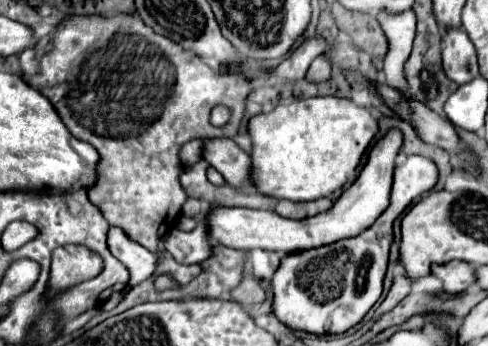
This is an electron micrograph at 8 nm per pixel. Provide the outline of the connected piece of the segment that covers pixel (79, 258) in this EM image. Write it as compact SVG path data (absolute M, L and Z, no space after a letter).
M64 245L54 251L52 257L52 271L50 271L50 295L58 293L60 289L86 281L102 269L102 259L82 247L82 245Z

